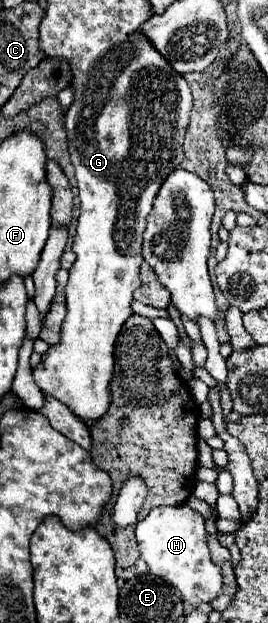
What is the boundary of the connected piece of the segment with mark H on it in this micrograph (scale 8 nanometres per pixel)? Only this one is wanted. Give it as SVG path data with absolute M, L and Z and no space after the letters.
M186 503L174 507L156 507L136 525L140 555L148 563L150 571L172 583L182 593L182 599L192 607L198 607L202 601L212 601L222 591L220 567L210 561L206 535L204 517L192 511Z

